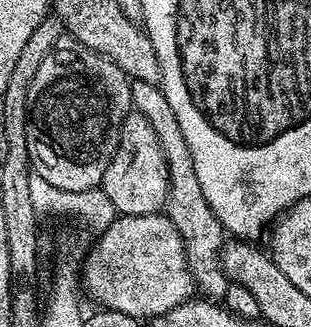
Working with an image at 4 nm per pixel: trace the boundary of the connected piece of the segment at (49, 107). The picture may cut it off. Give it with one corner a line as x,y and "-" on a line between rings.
61,36
55,43
55,47
47,55
47,59
43,59
43,63
39,63
39,71
35,71
35,79
31,79
31,87
27,91
27,147
29,148
29,164
32,172
38,173
43,179
47,179
47,183
51,183
51,187
59,187
63,191
87,191
98,188
111,159
115,155
117,146
122,144
123,126
132,109
131,81
125,76
124,71
113,61
108,61
107,58
101,57
95,51
83,47
83,43
79,43
73,37

